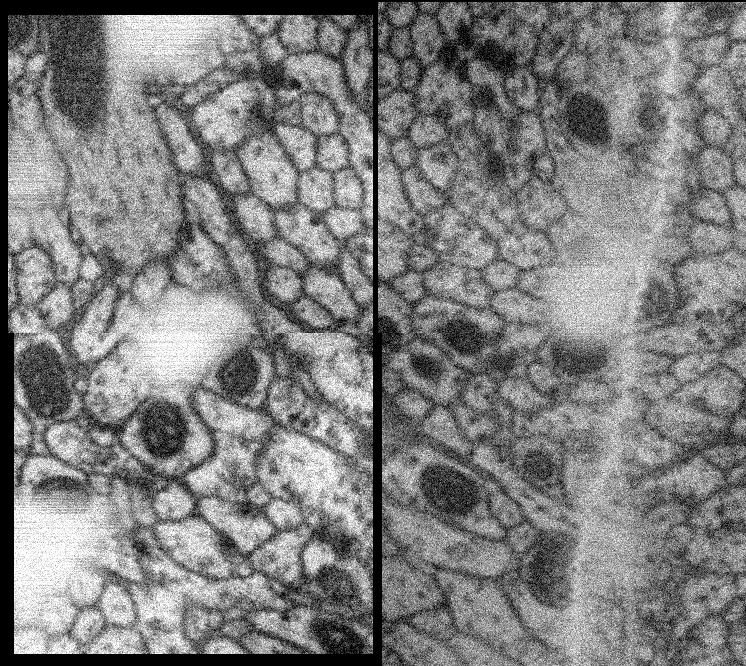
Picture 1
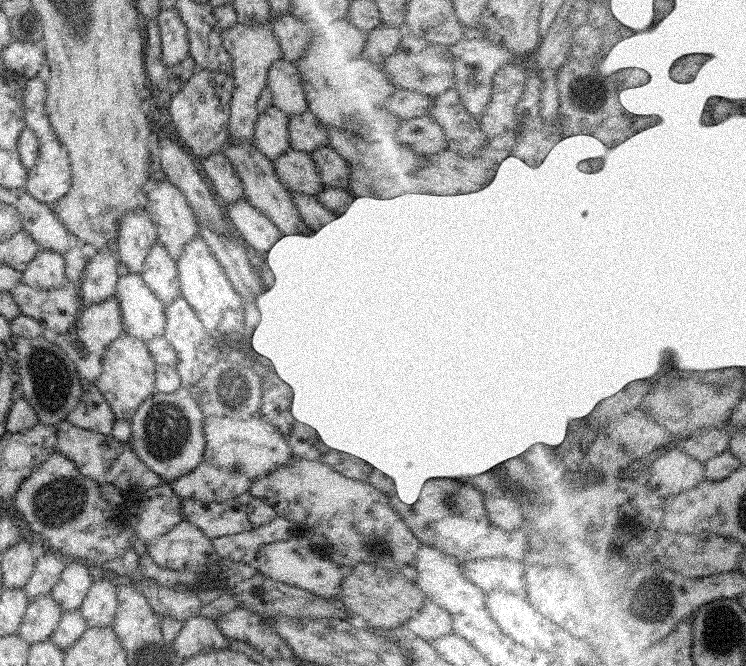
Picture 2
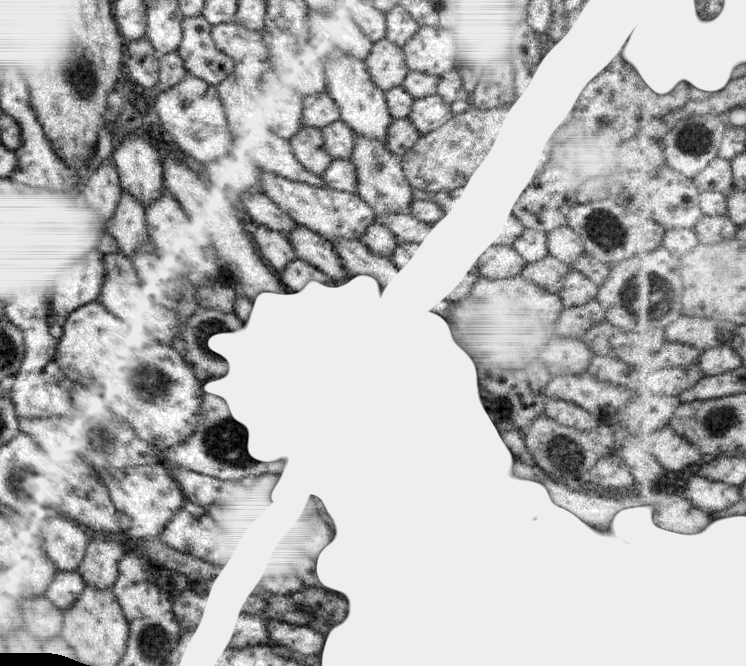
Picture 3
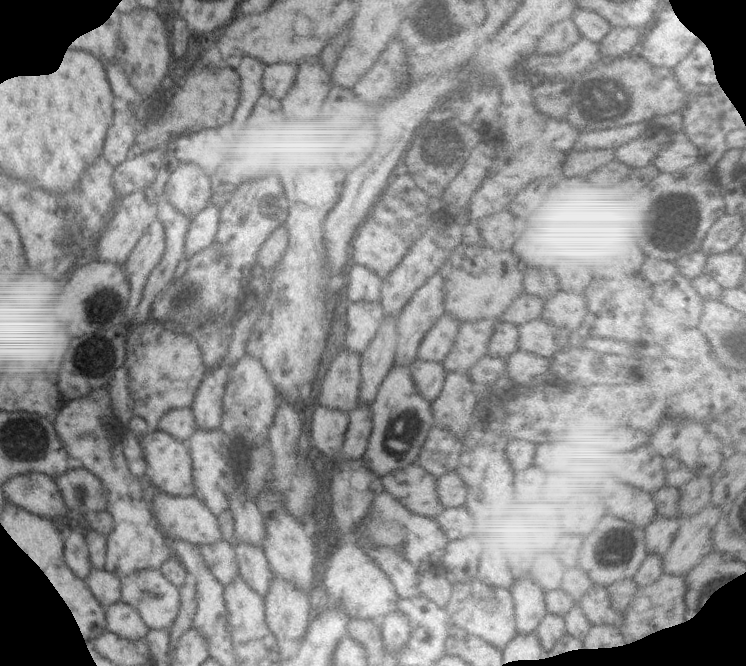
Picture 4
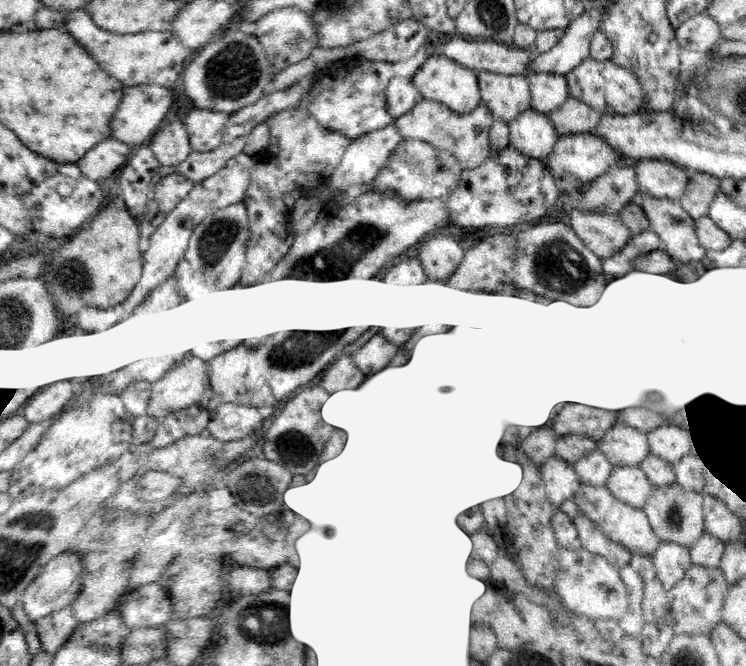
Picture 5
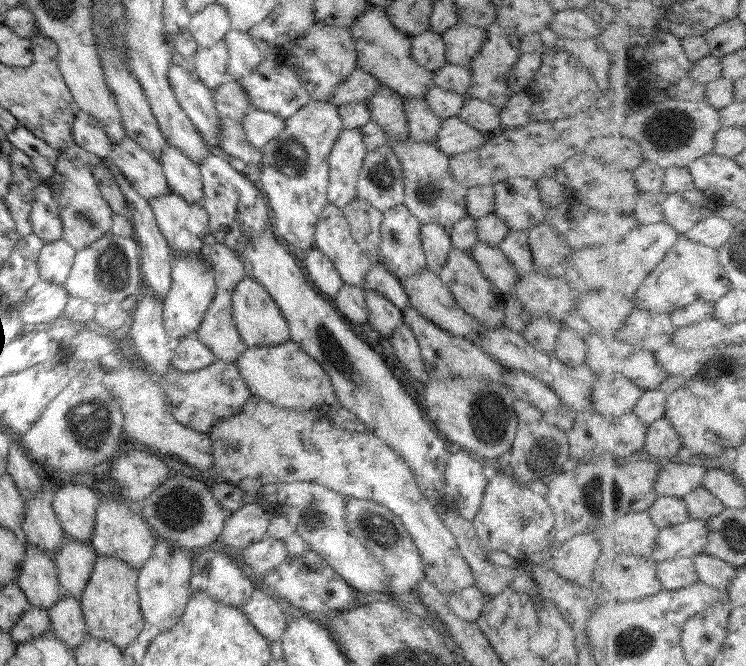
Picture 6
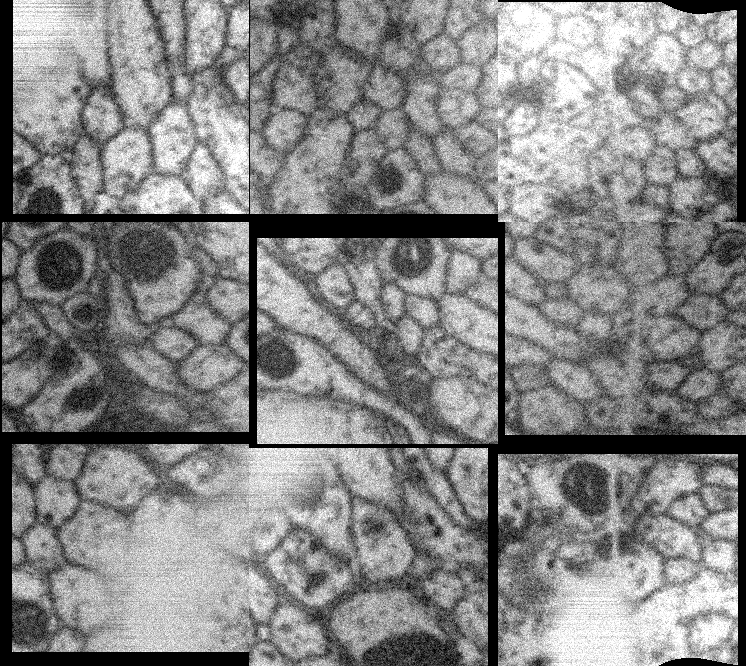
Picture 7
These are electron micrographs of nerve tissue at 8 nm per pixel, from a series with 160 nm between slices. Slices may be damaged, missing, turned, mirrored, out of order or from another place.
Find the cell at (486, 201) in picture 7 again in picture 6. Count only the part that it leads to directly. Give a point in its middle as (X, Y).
(428, 190)

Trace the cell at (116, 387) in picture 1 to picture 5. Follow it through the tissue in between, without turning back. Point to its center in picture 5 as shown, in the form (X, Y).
(442, 79)

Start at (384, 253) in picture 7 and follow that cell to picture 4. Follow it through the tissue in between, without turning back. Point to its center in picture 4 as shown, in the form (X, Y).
(428, 378)

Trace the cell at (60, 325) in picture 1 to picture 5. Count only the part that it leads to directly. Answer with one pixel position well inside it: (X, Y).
(540, 5)

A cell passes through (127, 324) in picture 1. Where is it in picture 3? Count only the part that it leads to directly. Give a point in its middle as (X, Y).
(123, 296)

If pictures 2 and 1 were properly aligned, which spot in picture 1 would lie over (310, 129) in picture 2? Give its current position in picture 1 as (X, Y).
(341, 153)

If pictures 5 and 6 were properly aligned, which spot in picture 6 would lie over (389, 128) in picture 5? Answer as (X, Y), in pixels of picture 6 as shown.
(225, 360)

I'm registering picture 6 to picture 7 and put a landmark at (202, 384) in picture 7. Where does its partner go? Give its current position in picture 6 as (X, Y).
(217, 410)

